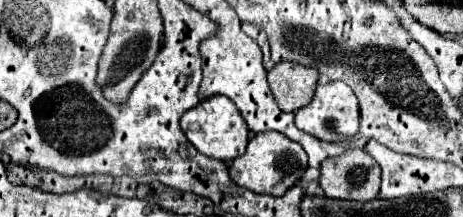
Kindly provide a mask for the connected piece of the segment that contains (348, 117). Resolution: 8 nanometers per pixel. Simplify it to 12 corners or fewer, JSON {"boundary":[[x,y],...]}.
{"boundary":[[344,82],[318,86],[296,126],[326,142],[360,126],[356,94]]}

